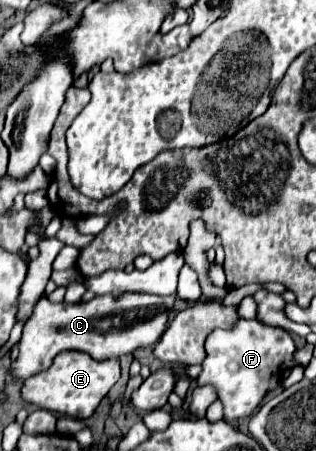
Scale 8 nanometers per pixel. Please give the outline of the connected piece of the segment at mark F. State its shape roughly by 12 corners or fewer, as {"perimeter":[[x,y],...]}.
{"perimeter":[[281,327],[213,331],[197,385],[251,417],[297,365]]}

